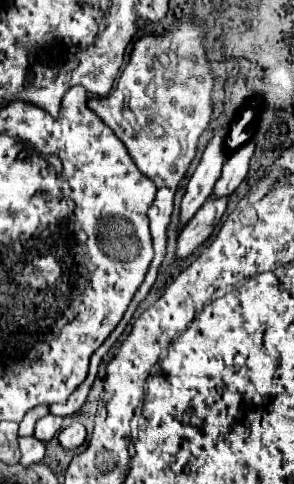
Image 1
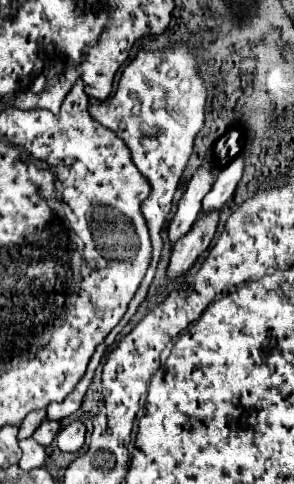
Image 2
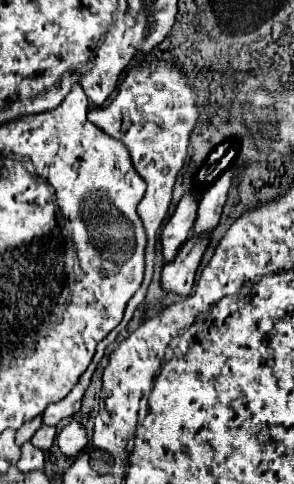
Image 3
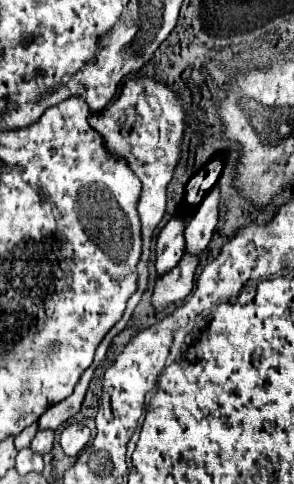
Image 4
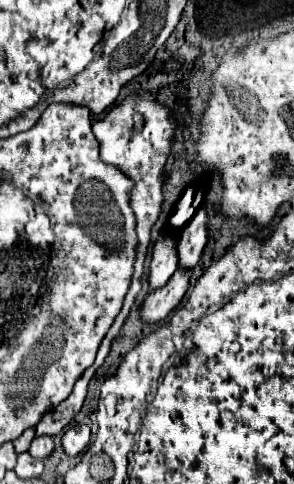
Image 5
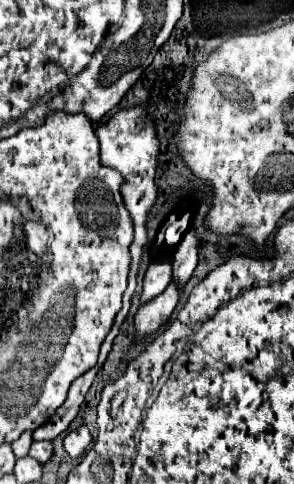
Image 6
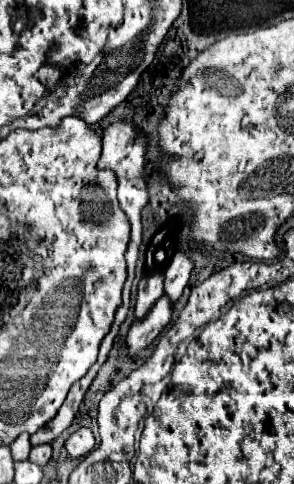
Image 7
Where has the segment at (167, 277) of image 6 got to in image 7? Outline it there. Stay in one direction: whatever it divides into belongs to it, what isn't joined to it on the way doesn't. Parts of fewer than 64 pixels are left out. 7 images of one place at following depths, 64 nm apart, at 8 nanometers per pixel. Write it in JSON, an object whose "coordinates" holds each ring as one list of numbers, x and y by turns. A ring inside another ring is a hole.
{"coordinates":[[154,272,144,282,138,284,138,300,136,300,136,316,144,318,150,306,164,294,164,274]]}

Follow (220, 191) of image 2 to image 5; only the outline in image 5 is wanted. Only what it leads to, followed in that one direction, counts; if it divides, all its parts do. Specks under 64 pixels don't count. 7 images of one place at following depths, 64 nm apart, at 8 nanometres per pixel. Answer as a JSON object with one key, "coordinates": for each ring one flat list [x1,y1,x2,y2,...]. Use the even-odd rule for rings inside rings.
{"coordinates":[[200,206,198,212,192,216,192,220,182,228,180,240,178,240,178,258,180,266,194,268,196,262,202,256,202,250,208,242,208,210,206,206]]}

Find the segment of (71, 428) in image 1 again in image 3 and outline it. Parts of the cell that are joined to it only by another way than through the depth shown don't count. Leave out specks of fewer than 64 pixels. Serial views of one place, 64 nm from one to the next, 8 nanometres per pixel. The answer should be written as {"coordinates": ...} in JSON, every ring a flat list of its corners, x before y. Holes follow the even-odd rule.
{"coordinates":[[70,422,68,426,62,428,62,432,58,434,56,442,58,442,58,448,60,448,62,454,74,456,88,444,86,428,80,422]]}

